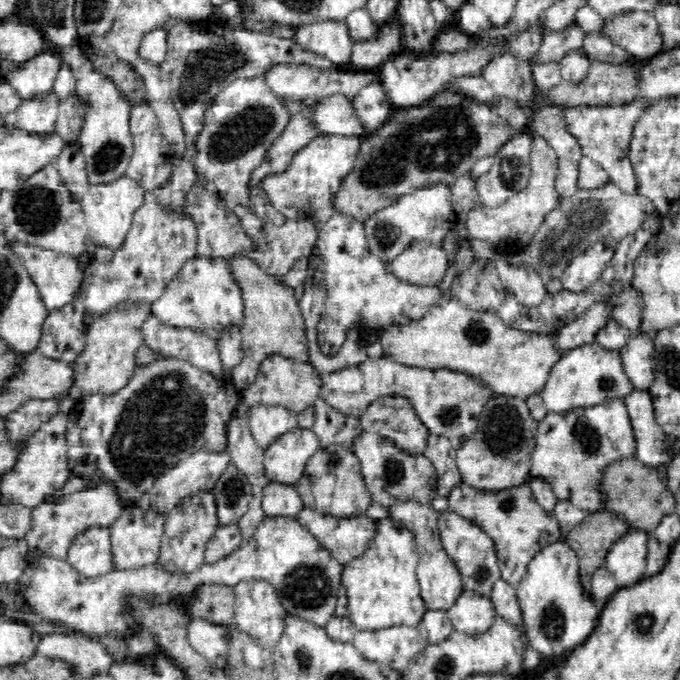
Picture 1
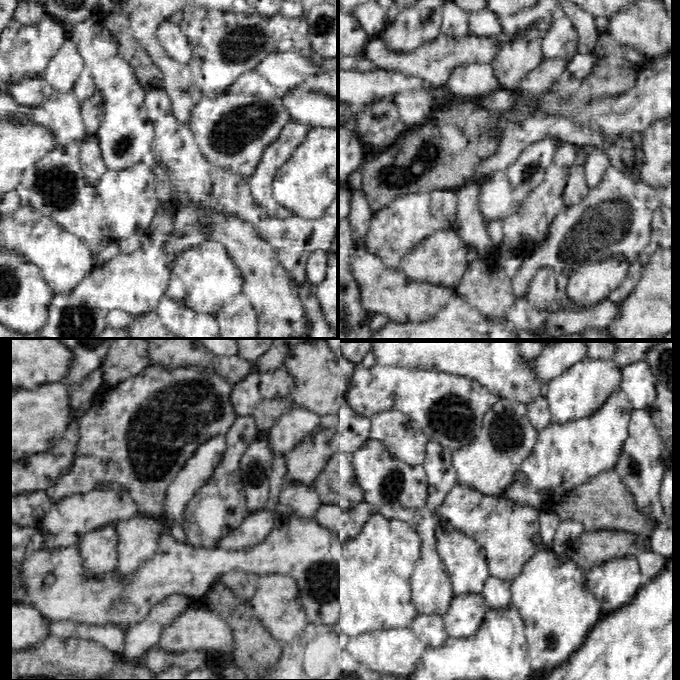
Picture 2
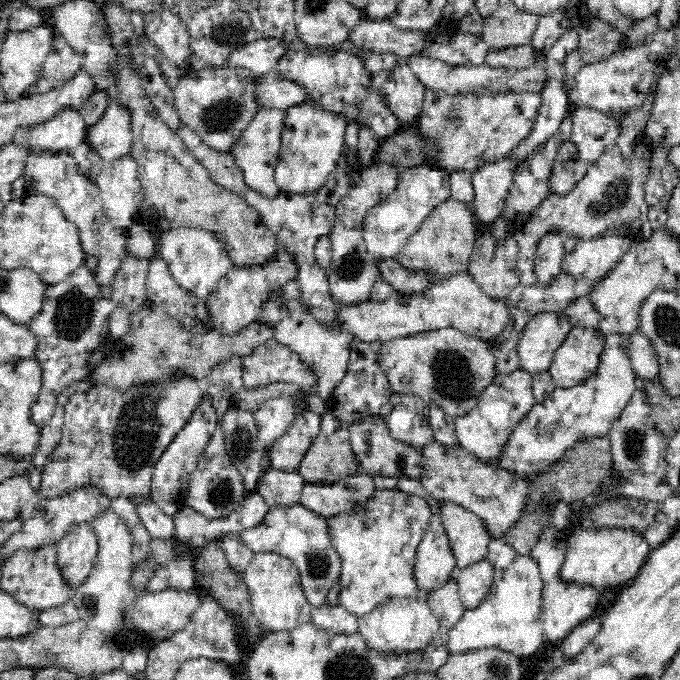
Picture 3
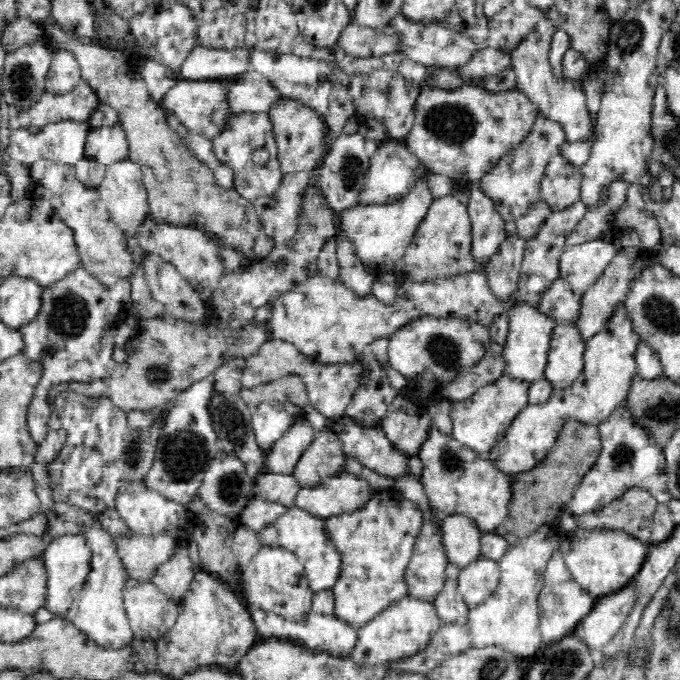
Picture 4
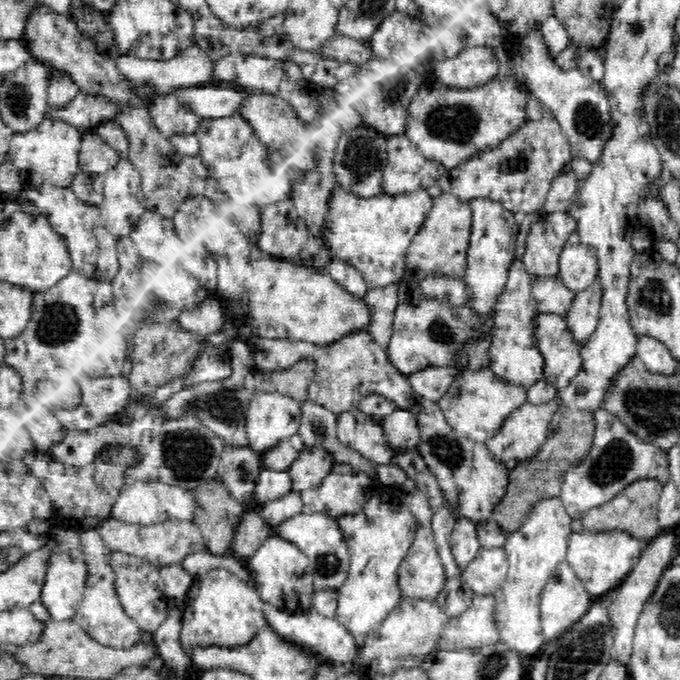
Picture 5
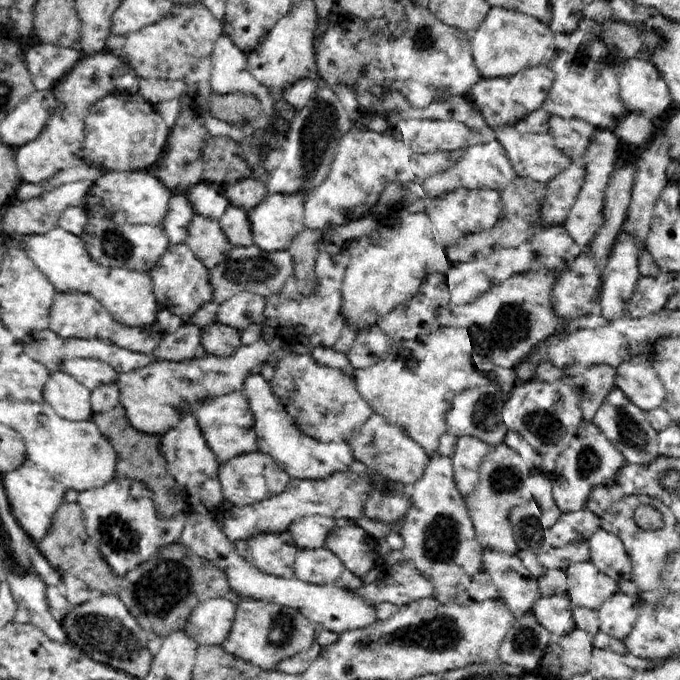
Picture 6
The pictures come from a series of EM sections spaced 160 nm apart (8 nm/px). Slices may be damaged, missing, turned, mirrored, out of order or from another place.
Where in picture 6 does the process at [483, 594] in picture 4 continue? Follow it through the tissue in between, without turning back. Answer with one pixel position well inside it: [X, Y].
[70, 400]

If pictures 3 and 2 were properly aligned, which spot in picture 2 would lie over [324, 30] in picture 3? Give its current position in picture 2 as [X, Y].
[331, 49]

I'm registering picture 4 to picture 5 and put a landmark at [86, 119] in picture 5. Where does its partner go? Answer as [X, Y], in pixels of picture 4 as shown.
[90, 115]

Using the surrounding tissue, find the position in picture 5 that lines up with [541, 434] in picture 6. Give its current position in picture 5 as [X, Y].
[394, 86]

